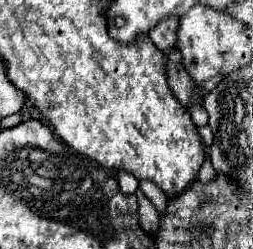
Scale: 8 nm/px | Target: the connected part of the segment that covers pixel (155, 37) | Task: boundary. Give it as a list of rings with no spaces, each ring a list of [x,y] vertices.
[[[165,18],[159,22],[159,26],[155,26],[149,32],[149,38],[163,54],[169,54],[171,48],[175,48],[177,44],[177,28],[179,28],[179,18]]]

